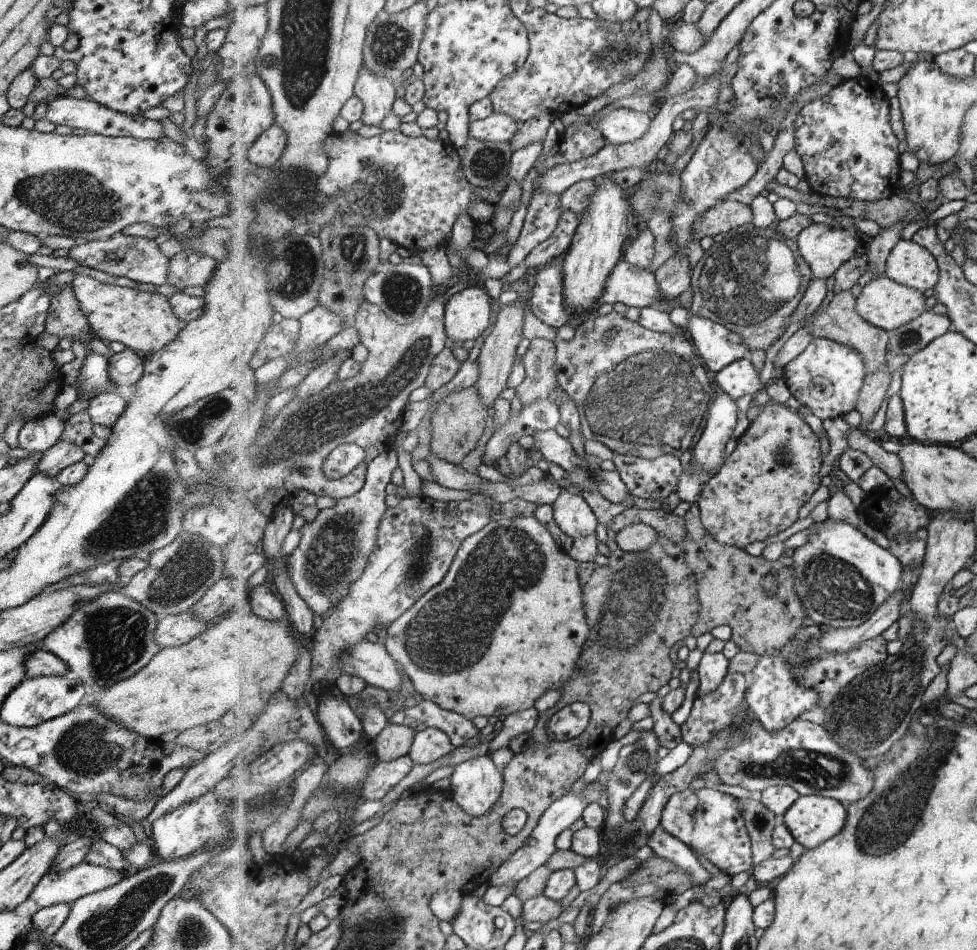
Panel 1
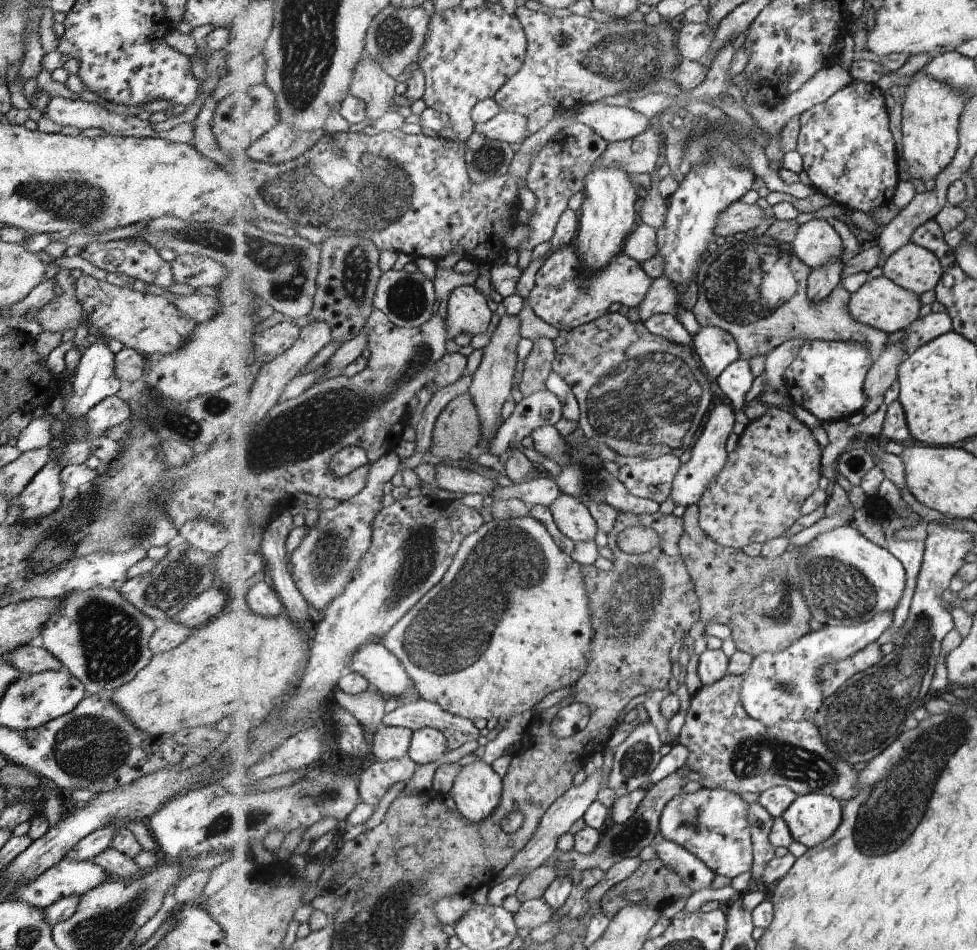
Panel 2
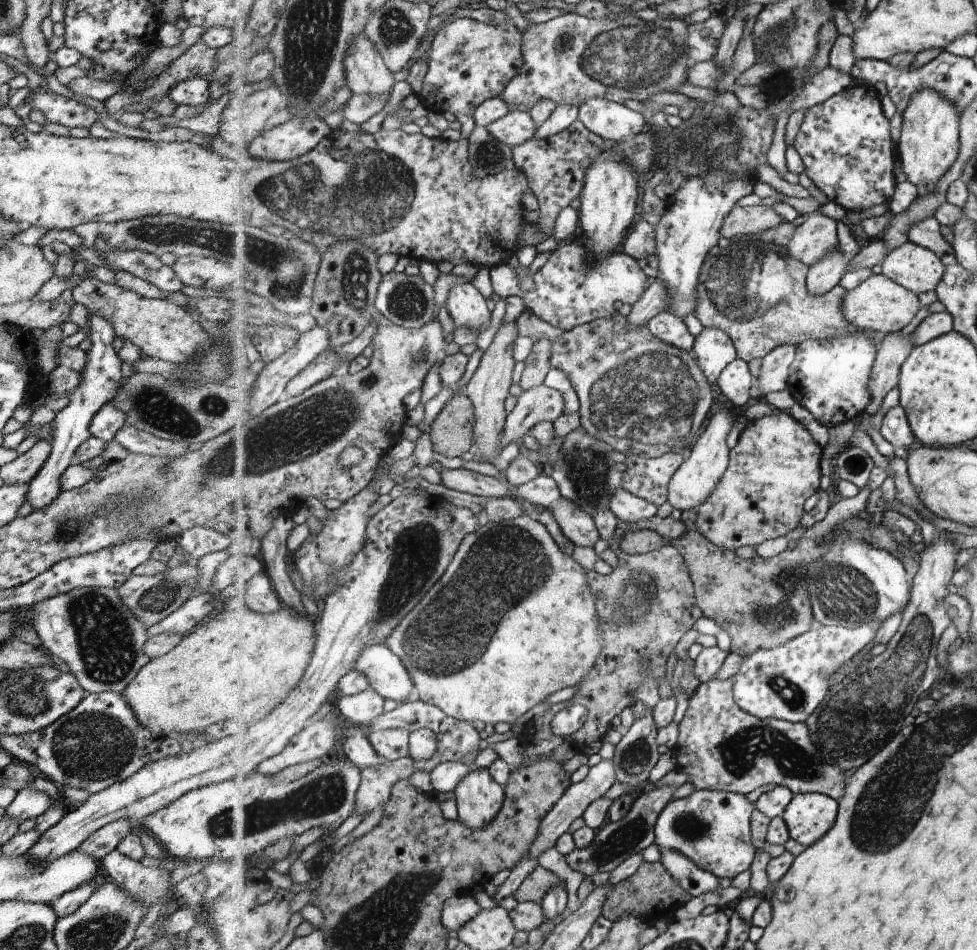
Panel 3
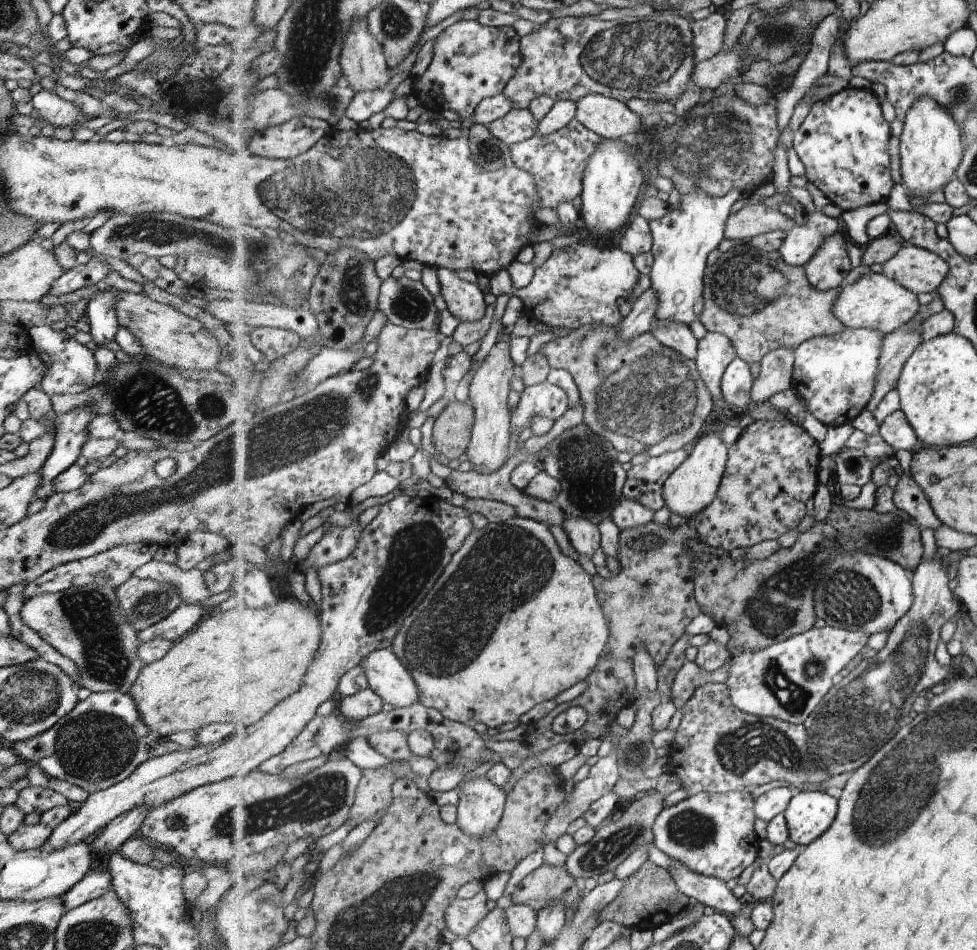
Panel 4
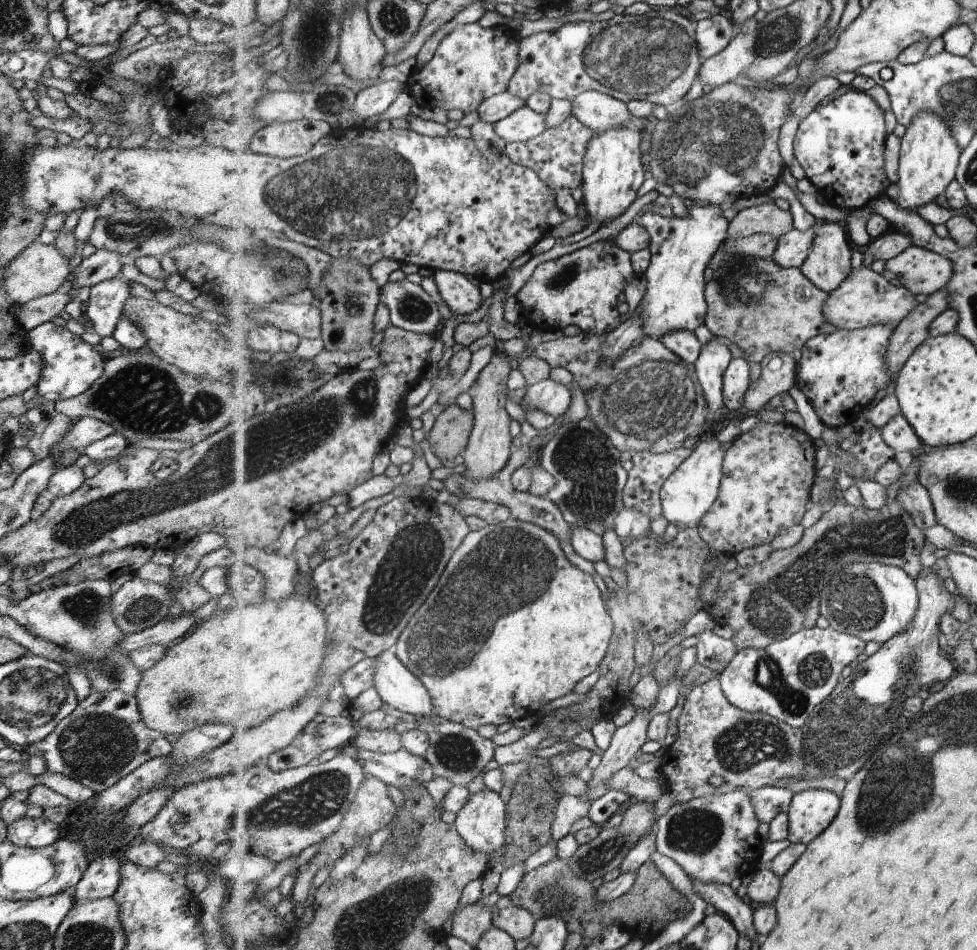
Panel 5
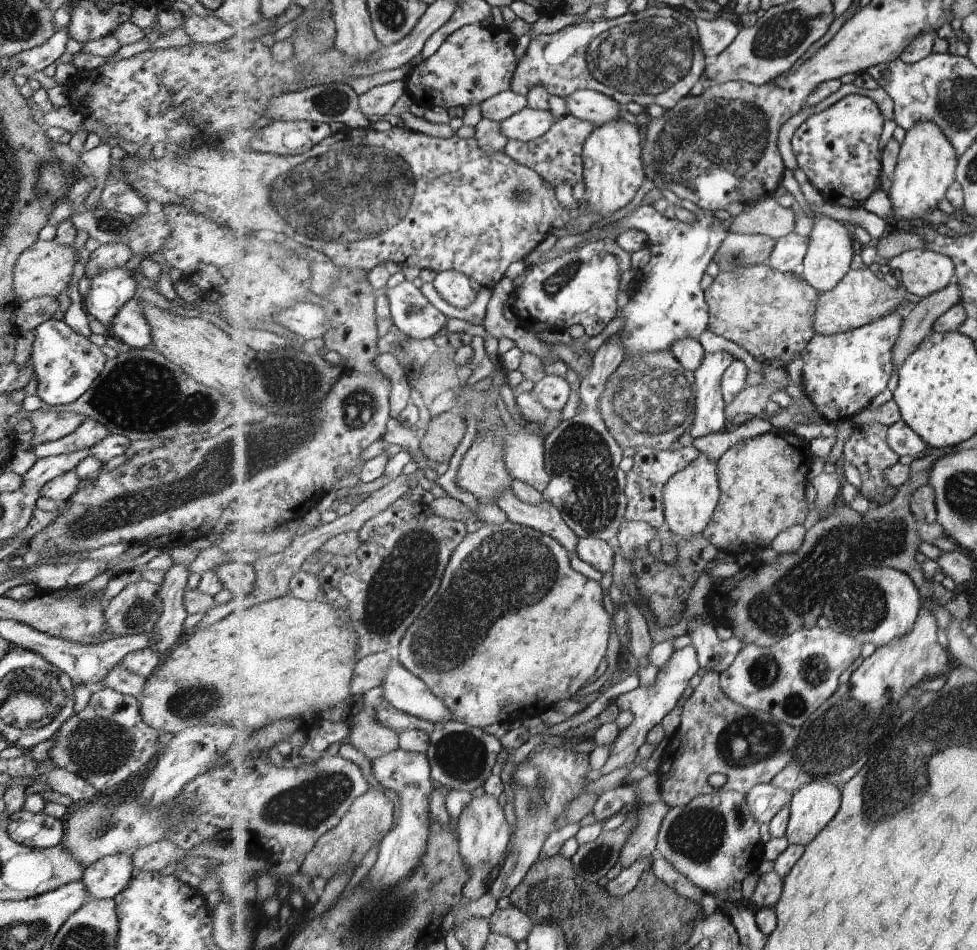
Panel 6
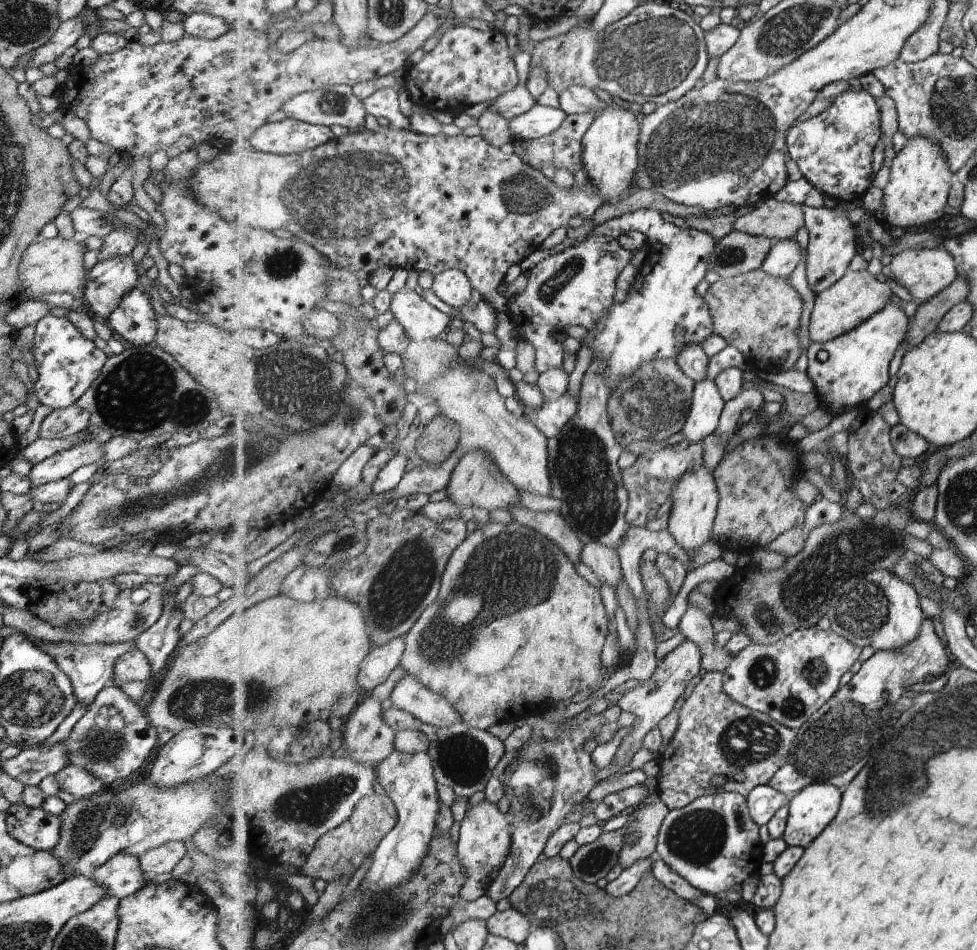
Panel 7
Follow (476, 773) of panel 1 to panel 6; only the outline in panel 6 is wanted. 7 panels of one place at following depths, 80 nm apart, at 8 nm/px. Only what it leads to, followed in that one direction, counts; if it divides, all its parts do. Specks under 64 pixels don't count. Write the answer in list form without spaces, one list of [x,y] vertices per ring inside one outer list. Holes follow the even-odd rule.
[[[484,792],[475,797],[462,809],[458,818],[448,819],[451,826],[455,826],[459,836],[459,854],[465,857],[465,861],[473,868],[473,876],[464,889],[465,904],[478,901],[487,890],[487,874],[497,866],[497,862],[503,858],[503,852],[512,844],[513,825],[509,813],[509,807],[502,807],[497,797]]]

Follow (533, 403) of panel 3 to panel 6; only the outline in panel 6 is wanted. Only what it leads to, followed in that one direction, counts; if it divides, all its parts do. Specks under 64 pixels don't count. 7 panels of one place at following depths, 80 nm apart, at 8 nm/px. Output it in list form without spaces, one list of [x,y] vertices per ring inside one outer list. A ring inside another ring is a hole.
[[[547,374],[531,390],[539,402],[550,411],[561,411],[571,398],[571,386],[561,375]]]

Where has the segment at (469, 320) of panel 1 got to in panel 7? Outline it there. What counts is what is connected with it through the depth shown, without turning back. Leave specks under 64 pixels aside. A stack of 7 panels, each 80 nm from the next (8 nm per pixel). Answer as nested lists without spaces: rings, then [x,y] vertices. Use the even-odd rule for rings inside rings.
[[[449,268],[434,275],[431,289],[440,300],[458,308],[469,304],[473,294],[470,278],[459,268]]]

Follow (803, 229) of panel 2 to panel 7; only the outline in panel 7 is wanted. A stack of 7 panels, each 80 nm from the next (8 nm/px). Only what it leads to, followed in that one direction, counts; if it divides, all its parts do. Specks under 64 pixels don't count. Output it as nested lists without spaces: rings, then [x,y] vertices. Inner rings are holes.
[[[795,238],[776,240],[761,269],[775,278],[788,280],[803,260],[806,251],[799,246]]]

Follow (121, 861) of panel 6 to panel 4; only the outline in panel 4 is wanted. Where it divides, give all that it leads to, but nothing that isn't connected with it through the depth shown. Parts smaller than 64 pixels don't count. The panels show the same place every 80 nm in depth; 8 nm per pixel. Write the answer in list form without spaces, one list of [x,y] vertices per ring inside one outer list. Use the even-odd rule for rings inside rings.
[[[107,869],[101,872],[90,871],[74,887],[71,887],[59,898],[62,901],[64,912],[74,909],[77,905],[83,904],[88,900],[97,898],[111,889],[110,874]]]

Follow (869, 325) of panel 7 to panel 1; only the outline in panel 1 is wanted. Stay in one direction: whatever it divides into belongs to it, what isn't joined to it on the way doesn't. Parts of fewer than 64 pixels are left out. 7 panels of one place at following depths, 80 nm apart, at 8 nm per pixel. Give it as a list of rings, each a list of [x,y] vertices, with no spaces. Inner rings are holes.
[[[815,337],[813,342],[784,368],[783,380],[792,396],[811,408],[821,421],[841,416],[847,410],[855,410],[867,377],[866,362],[861,352],[823,337]]]

